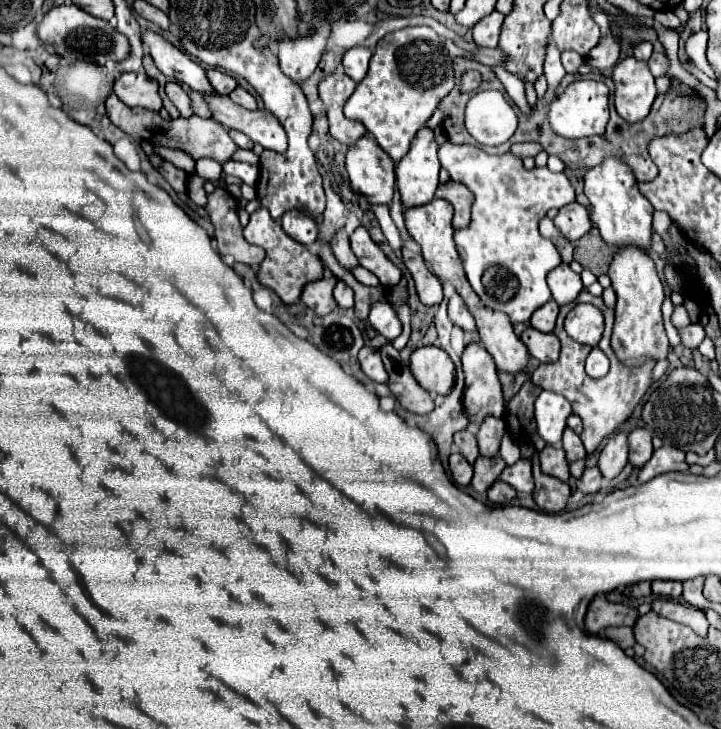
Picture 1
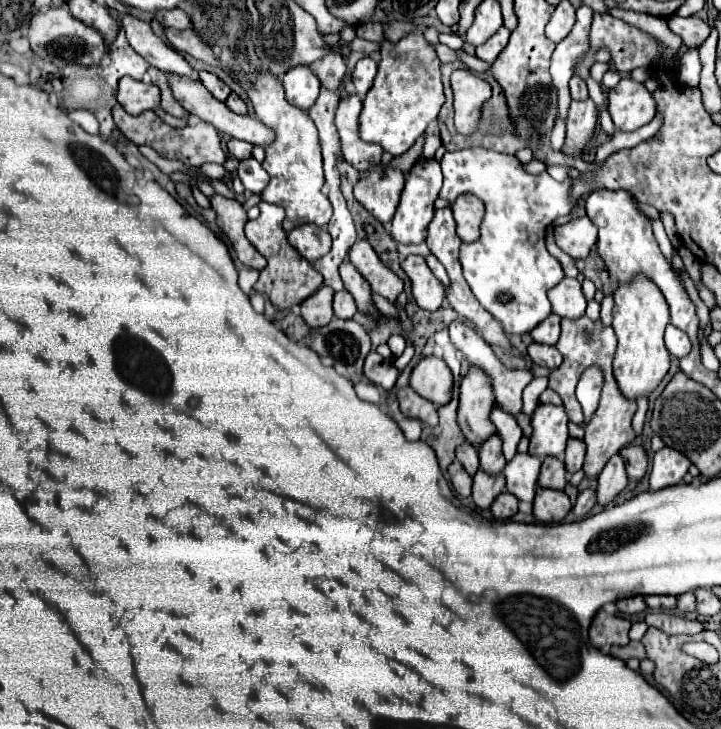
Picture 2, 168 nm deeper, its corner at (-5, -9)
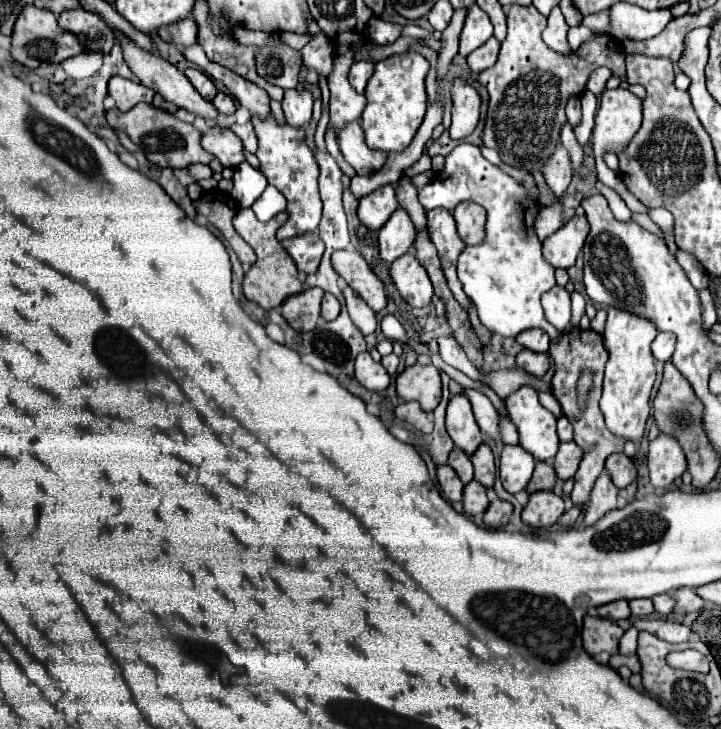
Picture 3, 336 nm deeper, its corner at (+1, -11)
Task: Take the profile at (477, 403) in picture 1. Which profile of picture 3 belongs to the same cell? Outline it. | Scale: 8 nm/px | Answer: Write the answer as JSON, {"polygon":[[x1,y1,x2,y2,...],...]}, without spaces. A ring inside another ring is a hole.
{"polygon":[[456,395,450,399,446,409,446,429,452,441,466,451,466,455,472,455,484,441,466,395]]}

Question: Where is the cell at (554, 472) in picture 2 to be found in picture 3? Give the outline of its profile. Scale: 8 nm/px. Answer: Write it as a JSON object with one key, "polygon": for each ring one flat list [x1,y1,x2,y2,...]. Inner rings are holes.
{"polygon":[[538,461,536,463,536,469,534,469,534,475,530,479,530,483,526,485,526,493,536,493,536,491,542,491,542,489,552,489,556,483,556,473,554,473,554,467,550,463,542,463]]}

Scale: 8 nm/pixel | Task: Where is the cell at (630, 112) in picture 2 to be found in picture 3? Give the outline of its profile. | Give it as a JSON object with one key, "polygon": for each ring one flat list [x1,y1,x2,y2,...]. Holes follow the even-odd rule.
{"polygon":[[618,87,618,89,612,89,612,91,604,91,604,93,602,93,602,101,600,101,600,105,598,105,594,131,592,131,592,149,594,149,598,179,600,179,604,185,612,187,612,189,624,199,624,203,628,205,630,211,646,213,648,209,646,209,638,199,634,199,634,195,630,195,630,191,626,189,626,185,622,183,622,179,604,165,604,155,606,155,608,151,612,151,612,153,624,151,626,145,630,143,630,139,634,137,634,133,638,131,640,123,642,123,642,101,640,101,638,97,634,97,628,89,620,89,620,87]]}

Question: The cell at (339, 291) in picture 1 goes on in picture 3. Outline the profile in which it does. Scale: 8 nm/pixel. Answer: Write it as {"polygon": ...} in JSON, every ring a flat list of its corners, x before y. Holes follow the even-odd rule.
{"polygon":[[326,293,324,299,322,299,322,319,324,319,324,321,336,319,338,313,340,313,340,303,338,303,338,299,336,299,332,293]]}

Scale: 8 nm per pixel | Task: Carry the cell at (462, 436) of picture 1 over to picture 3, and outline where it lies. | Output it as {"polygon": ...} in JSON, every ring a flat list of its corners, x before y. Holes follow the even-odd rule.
{"polygon":[[454,447,452,453,450,453,450,459,448,459,448,465,458,473,460,481,466,485,472,481,472,461,470,457,460,449,460,447]]}

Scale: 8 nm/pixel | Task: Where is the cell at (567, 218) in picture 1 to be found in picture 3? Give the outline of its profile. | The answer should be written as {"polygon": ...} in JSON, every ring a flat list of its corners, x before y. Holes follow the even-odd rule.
{"polygon":[[574,215,564,227,560,227,554,235,544,239,544,245,542,245,544,259,556,269,572,267,576,263,578,253,582,251,586,235,588,235,586,217]]}

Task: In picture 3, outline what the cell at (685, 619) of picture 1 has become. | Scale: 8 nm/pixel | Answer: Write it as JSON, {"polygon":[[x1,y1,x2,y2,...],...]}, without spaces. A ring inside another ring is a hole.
{"polygon":[[636,619,634,627,638,631,648,631,652,635,656,635,658,639,664,639,668,643,682,643,690,639,690,627,682,625,682,623,674,623,668,619]]}

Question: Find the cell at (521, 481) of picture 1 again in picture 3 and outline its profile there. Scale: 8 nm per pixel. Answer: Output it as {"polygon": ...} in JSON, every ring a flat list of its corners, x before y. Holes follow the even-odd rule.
{"polygon":[[504,445,500,457,500,479,508,493,522,491,534,471,534,457,520,445]]}

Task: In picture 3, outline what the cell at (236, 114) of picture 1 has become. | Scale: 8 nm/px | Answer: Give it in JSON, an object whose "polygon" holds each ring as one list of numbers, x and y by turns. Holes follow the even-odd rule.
{"polygon":[[122,39,120,41,120,47,122,47,122,53,124,53,124,59,130,67,130,71,146,85,146,87,152,87,154,91,158,91,166,101,170,103,176,103,178,107,182,109,188,109,190,113,194,113,196,117,204,117,204,119,216,119,218,111,214,109,214,105,206,99,202,99,202,95,198,95,198,91,194,91,194,87,190,87,190,81,186,79,186,75,176,69,170,61,162,59,160,55,154,55,150,51,144,51,144,49,138,49,138,45,134,45,130,39]]}

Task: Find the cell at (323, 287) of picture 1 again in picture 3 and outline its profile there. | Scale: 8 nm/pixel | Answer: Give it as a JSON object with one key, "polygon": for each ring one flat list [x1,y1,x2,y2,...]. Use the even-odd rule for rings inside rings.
{"polygon":[[318,287,290,295,282,303,282,317,296,331,312,331,320,319,320,301,324,291]]}

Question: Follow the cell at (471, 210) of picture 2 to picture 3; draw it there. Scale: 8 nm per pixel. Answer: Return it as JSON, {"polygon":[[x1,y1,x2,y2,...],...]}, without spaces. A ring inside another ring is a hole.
{"polygon":[[464,201,460,203,454,211,452,211,454,219,456,219,456,227,458,227,458,235,466,245,478,245,484,241,486,231,486,209,472,203,472,201]]}

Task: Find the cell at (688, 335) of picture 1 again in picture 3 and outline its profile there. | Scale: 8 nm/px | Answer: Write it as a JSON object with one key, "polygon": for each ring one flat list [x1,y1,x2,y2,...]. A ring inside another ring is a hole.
{"polygon":[[658,333,656,339,652,341,652,355,658,359,658,361,670,361,672,359,672,353,674,353,674,335,670,333]]}

